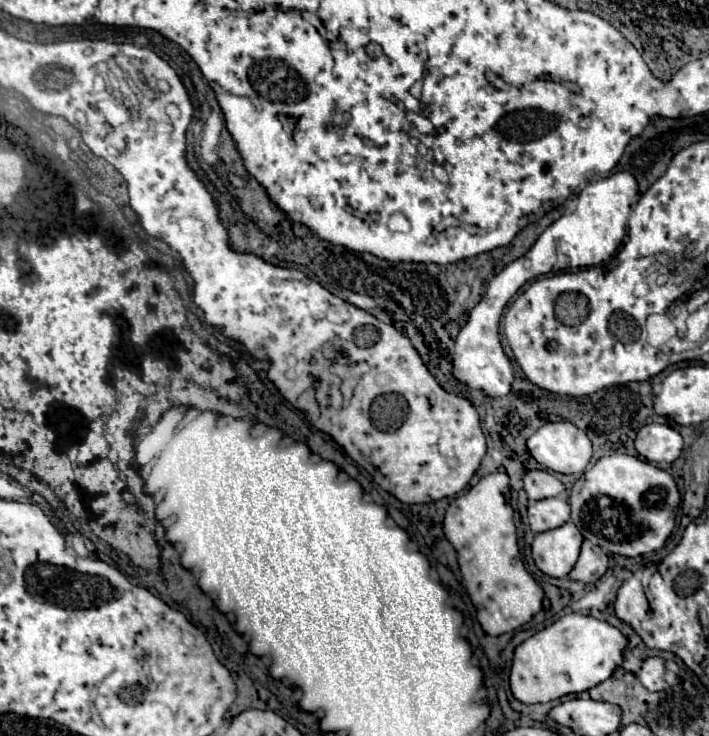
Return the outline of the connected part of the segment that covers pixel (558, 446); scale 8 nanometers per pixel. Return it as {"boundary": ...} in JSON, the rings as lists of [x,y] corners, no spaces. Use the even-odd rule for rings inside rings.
{"boundary":[[[548,422],[528,438],[528,450],[552,472],[582,474],[592,458],[592,442],[572,422]]]}

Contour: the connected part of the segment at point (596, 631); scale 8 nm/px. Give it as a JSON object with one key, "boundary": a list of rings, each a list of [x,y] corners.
{"boundary":[[[566,614],[516,646],[510,672],[512,694],[524,704],[536,704],[590,690],[614,674],[624,660],[626,646],[626,636],[608,622],[582,614]]]}

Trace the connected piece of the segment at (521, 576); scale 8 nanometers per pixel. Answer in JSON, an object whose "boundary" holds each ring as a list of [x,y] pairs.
{"boundary":[[[504,472],[484,476],[466,494],[456,496],[444,516],[444,536],[458,552],[464,586],[478,610],[478,620],[484,632],[490,636],[500,636],[520,628],[542,610],[544,600],[542,586],[524,570],[524,566],[512,566],[520,548],[514,510],[506,500],[506,492],[510,490],[508,482],[510,478]]]}

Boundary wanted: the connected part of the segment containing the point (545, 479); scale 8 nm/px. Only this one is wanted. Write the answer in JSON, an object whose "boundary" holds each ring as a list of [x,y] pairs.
{"boundary":[[[530,470],[524,476],[524,490],[530,500],[544,500],[564,492],[564,484],[548,470]]]}

